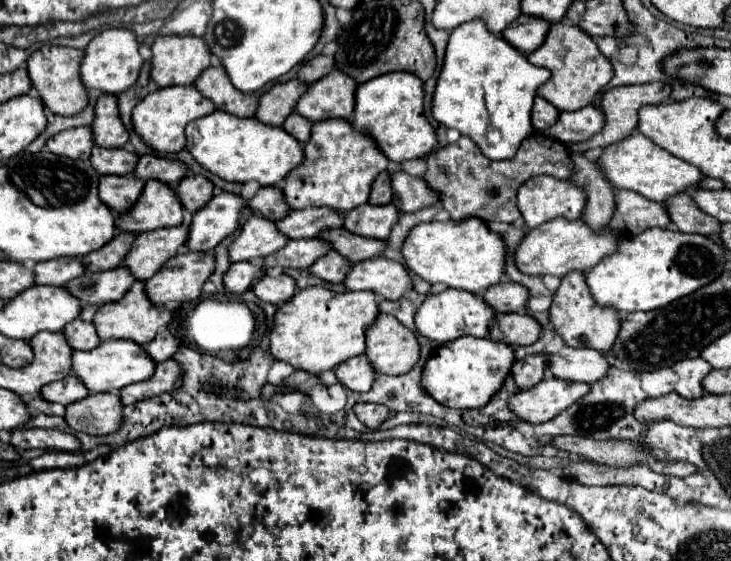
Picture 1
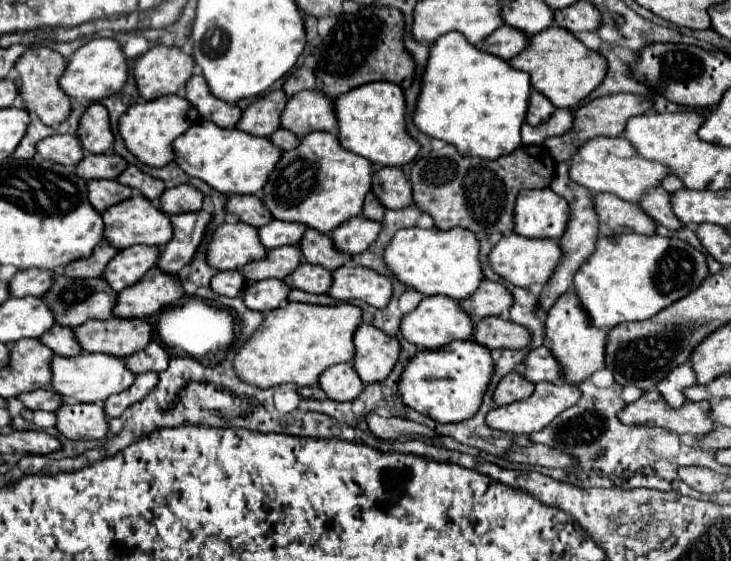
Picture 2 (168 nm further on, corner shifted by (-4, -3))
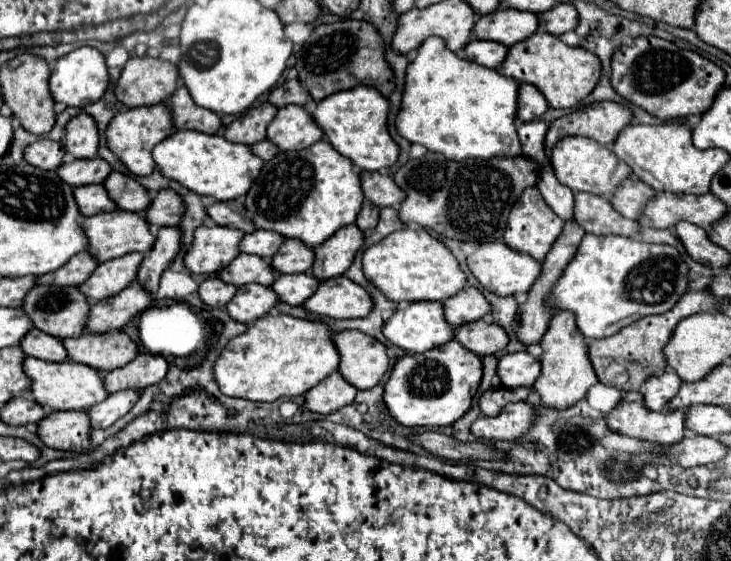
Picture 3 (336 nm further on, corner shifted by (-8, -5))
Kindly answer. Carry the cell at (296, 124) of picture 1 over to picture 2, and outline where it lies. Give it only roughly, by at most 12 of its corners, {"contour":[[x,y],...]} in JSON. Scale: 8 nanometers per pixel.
{"contour":[[274,131],[268,137],[282,151],[298,147],[290,131]]}

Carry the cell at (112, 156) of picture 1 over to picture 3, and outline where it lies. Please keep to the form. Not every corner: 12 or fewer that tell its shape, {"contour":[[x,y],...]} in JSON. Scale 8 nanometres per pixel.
{"contour":[[72,159],[58,175],[72,187],[102,183],[112,173],[108,161]]}

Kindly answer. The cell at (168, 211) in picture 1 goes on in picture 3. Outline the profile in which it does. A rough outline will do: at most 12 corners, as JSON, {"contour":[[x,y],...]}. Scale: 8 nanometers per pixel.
{"contour":[[98,213],[82,219],[88,251],[104,263],[150,253],[144,215]]}

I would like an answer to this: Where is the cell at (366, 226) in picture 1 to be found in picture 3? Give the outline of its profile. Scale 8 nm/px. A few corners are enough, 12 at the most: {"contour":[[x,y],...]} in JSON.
{"contour":[[338,229],[314,247],[312,275],[330,279],[352,265],[366,233]]}

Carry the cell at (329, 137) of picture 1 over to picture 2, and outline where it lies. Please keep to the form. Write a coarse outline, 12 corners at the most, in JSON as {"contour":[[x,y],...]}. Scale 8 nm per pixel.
{"contour":[[314,131],[260,197],[328,235],[362,213],[372,163]]}

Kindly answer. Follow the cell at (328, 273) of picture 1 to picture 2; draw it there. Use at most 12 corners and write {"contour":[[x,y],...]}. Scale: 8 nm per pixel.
{"contour":[[302,263],[288,275],[292,289],[326,293],[330,271],[320,265]]}

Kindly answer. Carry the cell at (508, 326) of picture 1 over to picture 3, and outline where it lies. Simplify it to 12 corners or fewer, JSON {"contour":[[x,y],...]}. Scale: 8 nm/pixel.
{"contour":[[482,319],[458,327],[456,339],[480,357],[510,343],[500,325]]}

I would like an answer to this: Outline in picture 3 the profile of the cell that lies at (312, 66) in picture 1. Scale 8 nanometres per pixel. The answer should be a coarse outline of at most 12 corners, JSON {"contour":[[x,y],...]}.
{"contour":[[298,79],[276,87],[268,101],[276,107],[290,103],[314,107]]}

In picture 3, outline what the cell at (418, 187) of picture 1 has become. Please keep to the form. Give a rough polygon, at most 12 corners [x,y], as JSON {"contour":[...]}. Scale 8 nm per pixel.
{"contour":[[362,171],[364,197],[378,207],[398,207],[402,189],[386,173]]}

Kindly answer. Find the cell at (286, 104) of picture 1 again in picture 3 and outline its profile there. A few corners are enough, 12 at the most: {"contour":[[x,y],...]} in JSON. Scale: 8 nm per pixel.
{"contour":[[252,107],[232,121],[224,137],[254,145],[266,129],[278,107]]}

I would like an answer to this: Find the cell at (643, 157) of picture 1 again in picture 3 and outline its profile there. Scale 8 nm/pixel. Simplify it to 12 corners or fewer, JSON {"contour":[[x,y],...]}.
{"contour":[[566,137],[552,149],[574,193],[614,195],[632,175],[610,147]]}

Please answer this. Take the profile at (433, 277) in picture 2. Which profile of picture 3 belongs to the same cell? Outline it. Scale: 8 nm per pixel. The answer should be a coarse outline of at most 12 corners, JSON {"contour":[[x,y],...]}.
{"contour":[[426,229],[364,251],[364,275],[392,301],[446,301],[468,279]]}

